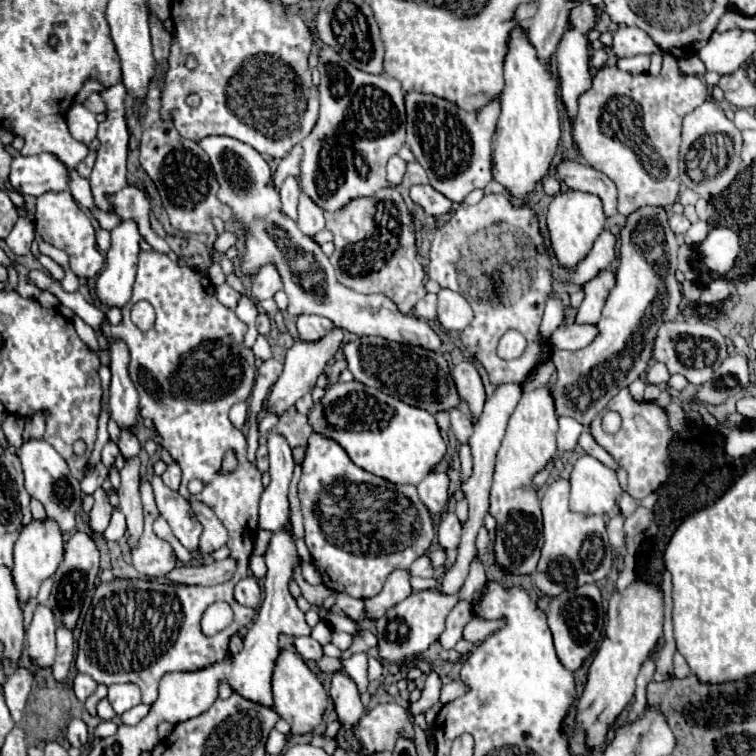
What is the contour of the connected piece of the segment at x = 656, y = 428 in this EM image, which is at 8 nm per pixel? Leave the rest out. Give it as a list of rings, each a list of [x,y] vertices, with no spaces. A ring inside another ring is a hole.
[[[624,388],[616,398],[608,402],[608,406],[592,420],[590,424],[592,438],[628,472],[628,494],[640,500],[646,494],[652,494],[658,486],[662,486],[670,476],[670,440],[674,430],[668,424],[668,414],[656,402],[638,402],[632,398],[630,390]],[[608,410],[616,410],[622,416],[622,428],[616,434],[606,434],[600,426],[602,416]]]

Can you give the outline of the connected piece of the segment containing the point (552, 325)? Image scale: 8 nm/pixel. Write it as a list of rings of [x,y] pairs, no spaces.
[[[552,298],[546,302],[546,310],[544,310],[544,318],[542,318],[542,324],[540,324],[540,338],[546,342],[550,338],[550,334],[560,326],[562,322],[562,302]]]

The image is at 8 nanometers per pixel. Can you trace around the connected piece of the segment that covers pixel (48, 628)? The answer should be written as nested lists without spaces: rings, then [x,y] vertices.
[[[38,606],[34,610],[32,624],[26,632],[28,640],[28,656],[30,662],[40,668],[52,668],[56,658],[56,622],[52,618],[52,612],[46,606]]]

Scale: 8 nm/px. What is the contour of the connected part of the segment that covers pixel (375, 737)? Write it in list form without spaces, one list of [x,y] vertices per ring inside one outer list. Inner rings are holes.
[[[378,704],[360,718],[358,736],[368,752],[392,752],[400,736],[412,736],[414,742],[414,726],[402,706]]]

